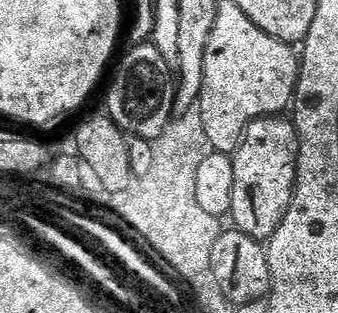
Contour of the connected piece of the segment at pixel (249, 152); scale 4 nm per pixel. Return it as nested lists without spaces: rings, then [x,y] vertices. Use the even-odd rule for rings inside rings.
[[[282,115],[261,117],[256,119],[242,133],[242,139],[234,150],[234,171],[236,176],[232,182],[232,207],[228,217],[233,228],[239,229],[244,235],[254,237],[263,243],[280,227],[290,200],[294,198],[294,181],[298,177],[298,132],[294,130],[293,120]]]

